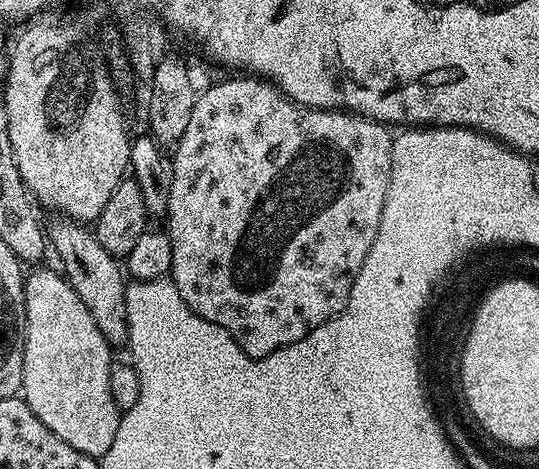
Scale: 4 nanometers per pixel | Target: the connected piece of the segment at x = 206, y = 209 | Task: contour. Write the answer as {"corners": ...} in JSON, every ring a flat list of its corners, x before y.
{"corners":[[232,75,229,81,220,81,208,90,197,92,194,111,190,111,190,123,182,131,182,139,171,154,172,182,170,203,166,214,166,232,172,248,170,280,178,287,180,298,202,319,218,323,251,357,265,357,290,343,298,343,314,327,322,327,331,317,337,317,350,299,350,287,378,235,378,223,382,223,382,207,386,203,386,191,390,187,392,170,392,139,389,126,360,117,357,113,345,113,338,109,305,109,279,92,267,79,255,75]]}

